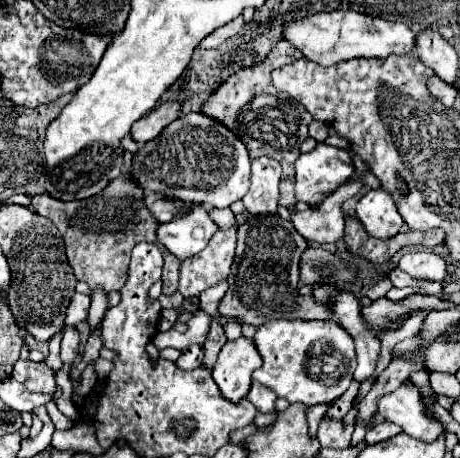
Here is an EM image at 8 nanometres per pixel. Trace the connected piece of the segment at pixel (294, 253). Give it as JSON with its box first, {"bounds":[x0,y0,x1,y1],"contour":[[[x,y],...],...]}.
{"bounds":[219,216,331,328],"contour":[[[255,216],[241,224],[237,230],[235,260],[227,278],[229,290],[219,304],[219,312],[223,316],[241,318],[243,322],[249,322],[257,328],[279,318],[331,318],[327,308],[315,306],[313,300],[305,300],[297,294],[297,272],[305,248],[305,238],[293,228],[291,220],[283,220],[281,216]]]}

